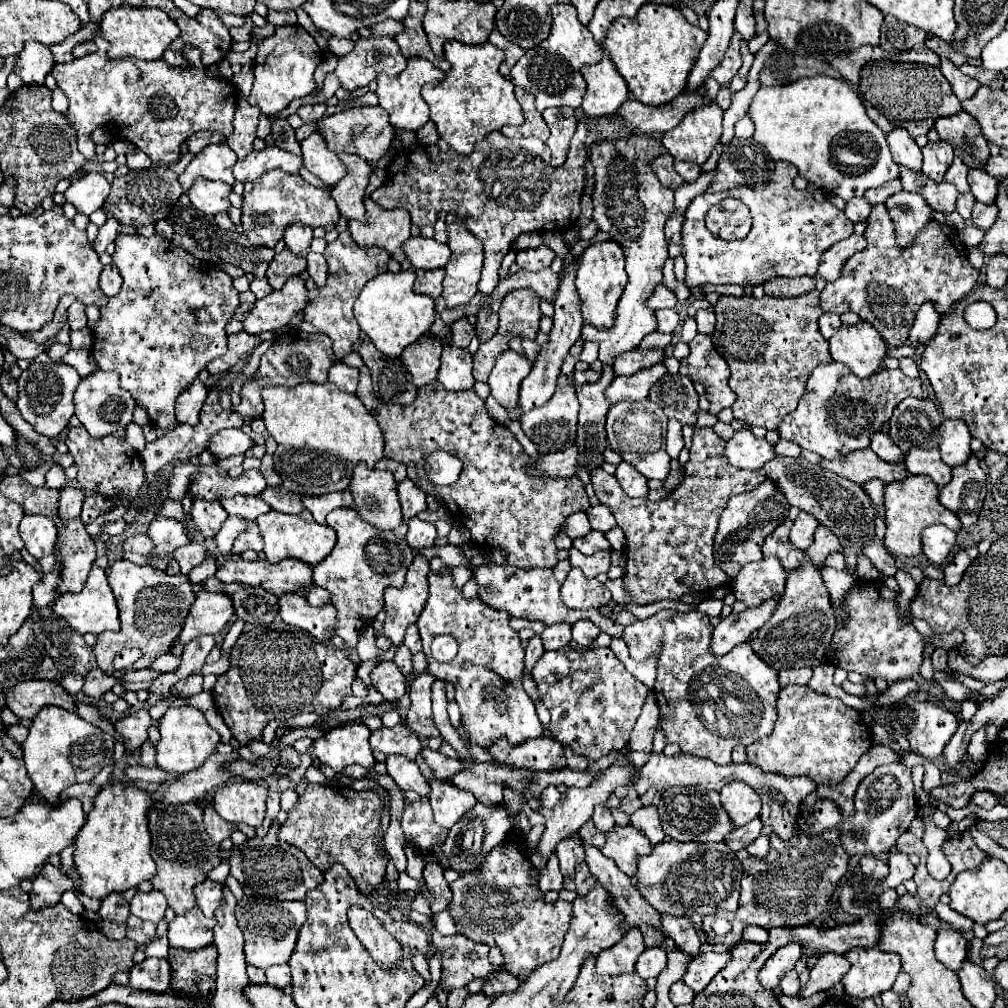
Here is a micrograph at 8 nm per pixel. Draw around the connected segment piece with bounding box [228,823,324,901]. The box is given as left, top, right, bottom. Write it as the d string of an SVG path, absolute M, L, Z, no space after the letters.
M280 823L270 827L264 839L254 837L248 839L242 847L234 847L228 863L232 867L232 875L242 883L246 895L264 895L270 899L290 899L290 901L304 901L306 893L318 887L324 881L320 869L316 869L310 859L290 843L278 841Z

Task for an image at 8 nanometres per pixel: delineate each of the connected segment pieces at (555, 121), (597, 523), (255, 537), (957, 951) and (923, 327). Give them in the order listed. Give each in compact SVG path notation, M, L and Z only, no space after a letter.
M550 107L544 113L544 121L550 127L550 137L546 145L552 151L552 167L560 167L566 161L566 153L570 147L570 139L576 131L574 109L570 107Z
M600 503L600 505L592 505L592 507L586 511L586 515L588 515L590 527L596 529L596 531L608 533L610 529L616 527L616 521L614 521L610 509L608 509L606 505L602 505L602 503Z
M250 521L248 523L248 531L238 535L234 545L232 545L232 553L234 555L240 555L244 553L246 549L254 549L254 551L262 551L262 537L260 537L260 531L258 531L258 525L256 521Z
M940 929L936 937L936 957L952 971L958 971L962 961L966 959L968 953L968 941L964 939L962 931L954 929Z
M924 303L918 311L916 311L916 319L914 325L908 333L908 343L914 347L924 345L926 341L930 341L938 329L940 323L940 315L934 311L932 303Z

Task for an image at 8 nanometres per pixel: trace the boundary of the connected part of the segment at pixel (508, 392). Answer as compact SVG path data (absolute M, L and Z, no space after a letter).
M512 349L498 357L498 361L490 373L488 385L492 389L494 399L504 409L518 407L518 389L520 389L522 379L530 373L530 369L532 369L532 363L526 357L514 353Z

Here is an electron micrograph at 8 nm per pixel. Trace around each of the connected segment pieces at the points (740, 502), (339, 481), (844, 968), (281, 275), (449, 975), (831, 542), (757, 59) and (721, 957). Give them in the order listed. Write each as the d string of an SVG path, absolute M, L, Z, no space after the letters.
M764 481L760 487L734 495L728 501L728 507L722 511L718 533L714 537L714 559L716 565L722 567L722 571L732 579L736 573L750 561L760 561L762 559L762 543L764 537L776 529L786 517L788 517L790 503L786 497L776 489L774 483Z
M332 383L266 387L262 389L262 399L262 419L278 443L274 467L282 477L282 485L292 493L312 497L344 491L358 461L364 461L372 469L384 457L384 437L374 415L366 411L356 395L342 393Z
M824 953L818 957L816 965L810 971L810 979L804 985L804 989L800 991L800 999L808 999L814 993L820 991L828 991L832 989L836 983L840 983L842 975L848 973L850 963L846 961L844 955L836 955L836 953Z
M286 247L282 253L274 255L272 263L268 265L266 277L274 289L280 289L288 277L300 275L304 269L306 269L306 257L304 255L292 255L292 251L288 251L288 247Z
M432 931L430 939L442 961L442 979L432 997L436 997L438 991L452 991L468 985L476 977L486 977L504 969L488 961L488 945L472 943L464 935L442 937L440 933Z
M820 525L814 533L814 543L806 549L806 555L816 569L822 569L824 557L828 557L830 553L842 553L842 545L840 545L838 537L828 527Z
M770 39L756 55L754 55L754 63L750 67L750 73L748 73L748 83L742 91L734 93L732 95L732 105L728 111L724 111L724 133L722 133L722 143L728 143L732 137L734 137L734 123L738 119L744 117L744 113L748 111L750 107L750 101L754 99L756 91L760 89L760 81L758 81L758 75L760 75L760 69L764 67L764 61L766 57L778 47L778 43L774 39Z
M702 953L688 963L682 981L688 987L692 987L696 993L700 993L714 979L714 975L726 967L728 961L730 961L730 953Z

